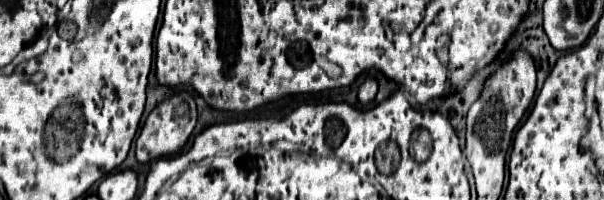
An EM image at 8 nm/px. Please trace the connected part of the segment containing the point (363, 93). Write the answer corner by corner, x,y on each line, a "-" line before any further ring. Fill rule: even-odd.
368,77
368,79
360,85
360,89
358,89
358,99
360,99
360,103
370,103
370,101
374,99
376,91
378,91
378,81
376,81
374,77

